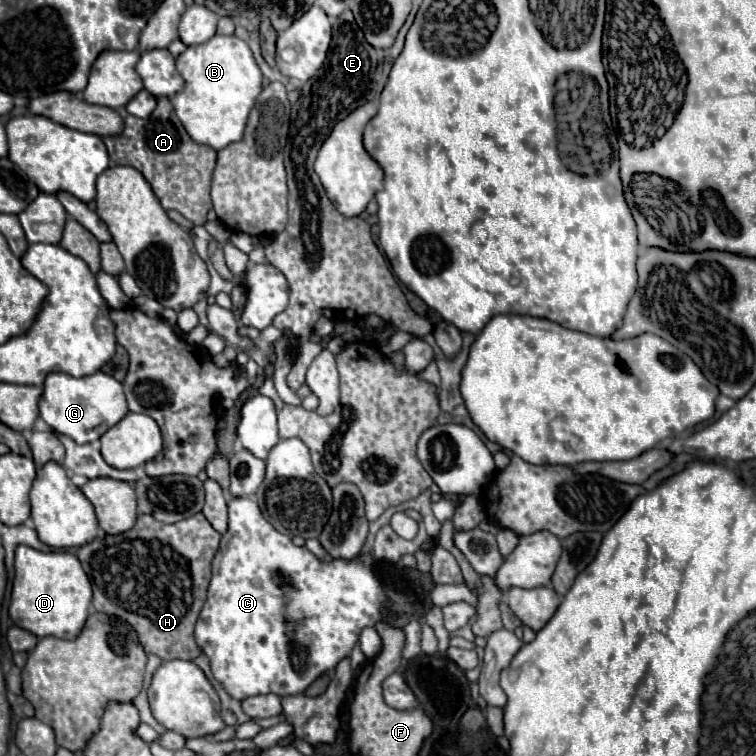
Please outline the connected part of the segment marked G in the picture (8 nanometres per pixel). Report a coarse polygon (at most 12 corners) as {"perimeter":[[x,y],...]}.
{"perimeter":[[105,372],[45,378],[39,414],[79,444],[129,412]]}

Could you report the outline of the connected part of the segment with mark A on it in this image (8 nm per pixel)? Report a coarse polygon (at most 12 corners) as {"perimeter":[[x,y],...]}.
{"perimeter":[[169,98],[103,138],[165,210],[203,226],[211,146],[189,138]]}

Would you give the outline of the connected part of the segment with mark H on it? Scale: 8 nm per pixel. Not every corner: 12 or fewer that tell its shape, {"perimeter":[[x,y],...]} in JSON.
{"perimeter":[[203,514],[77,554],[93,608],[195,660],[221,534]]}

